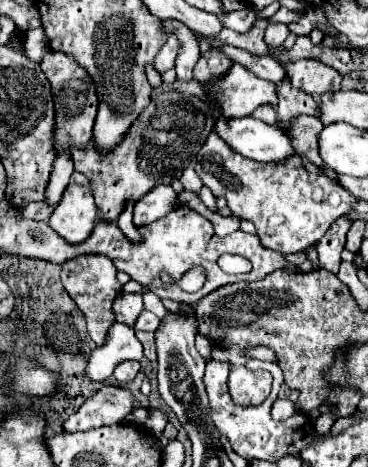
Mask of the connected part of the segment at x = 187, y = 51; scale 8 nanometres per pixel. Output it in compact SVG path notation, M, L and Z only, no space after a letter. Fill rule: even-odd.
M167 20L164 23L166 32L173 31L176 38L182 42L180 54L176 58L176 75L180 80L192 80L193 69L200 58L200 46L192 30L177 20Z

